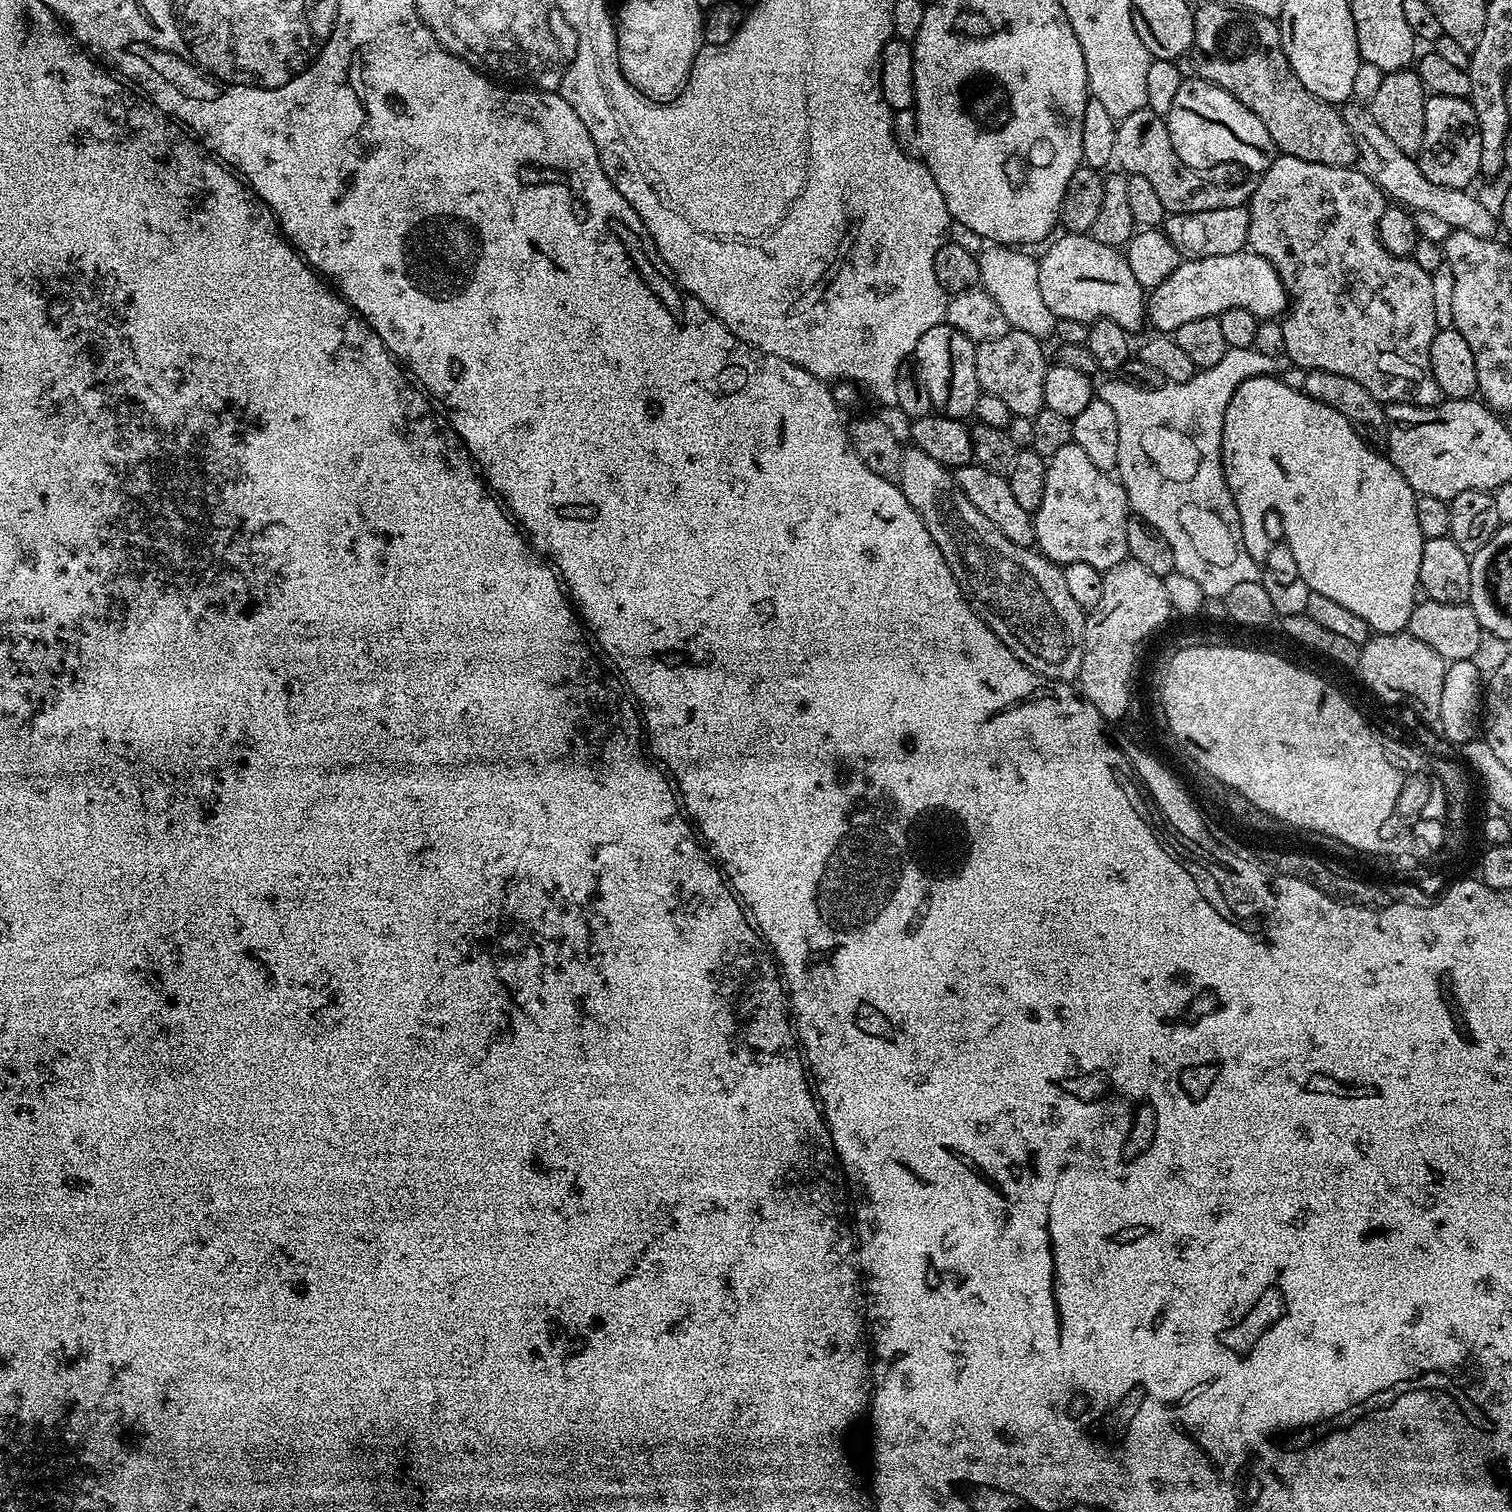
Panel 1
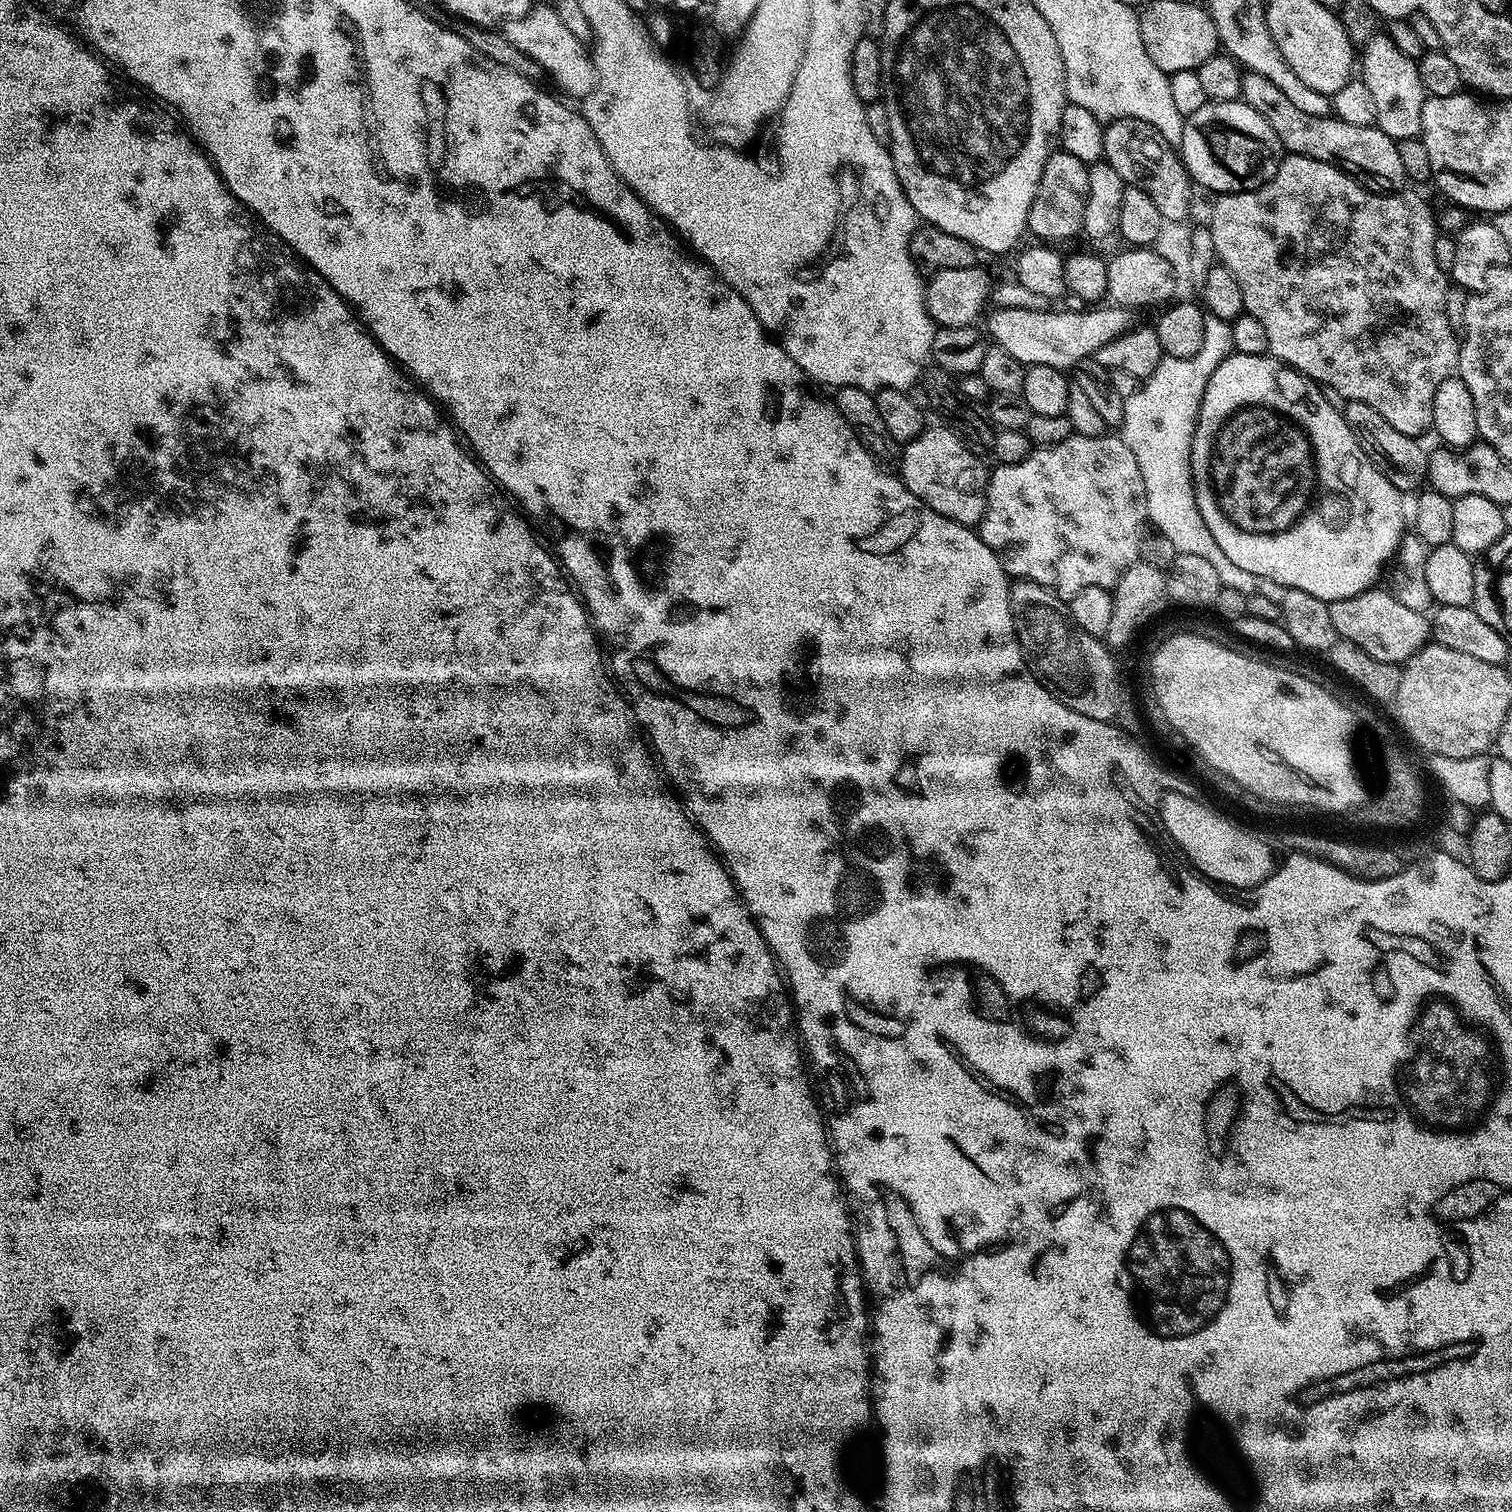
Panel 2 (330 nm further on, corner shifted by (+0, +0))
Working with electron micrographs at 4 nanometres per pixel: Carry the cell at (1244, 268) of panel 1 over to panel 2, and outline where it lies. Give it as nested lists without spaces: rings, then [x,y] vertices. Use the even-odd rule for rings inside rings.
[[[1092,306],[1083,312],[1070,312],[1067,310],[1049,310],[1035,312],[1021,308],[993,307],[988,316],[988,332],[992,335],[991,343],[997,348],[1006,350],[1006,354],[1018,358],[1025,366],[1037,364],[1038,366],[1054,366],[1061,370],[1070,370],[1080,360],[1095,357],[1096,352],[1118,337],[1129,331],[1129,309],[1119,306]]]

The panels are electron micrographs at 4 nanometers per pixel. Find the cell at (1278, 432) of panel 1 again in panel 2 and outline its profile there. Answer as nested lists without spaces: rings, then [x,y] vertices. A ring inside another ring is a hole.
[[[1236,352],[1226,357],[1218,366],[1218,370],[1210,374],[1210,382],[1200,403],[1200,417],[1196,420],[1196,429],[1192,435],[1194,494],[1198,510],[1202,514],[1202,522],[1206,522],[1206,530],[1210,530],[1214,542],[1218,542],[1218,550],[1222,550],[1222,554],[1226,554],[1226,558],[1230,558],[1230,562],[1234,562],[1238,570],[1265,576],[1288,589],[1306,590],[1306,594],[1314,594],[1314,598],[1325,602],[1345,600],[1357,596],[1360,592],[1367,592],[1377,583],[1380,567],[1384,563],[1385,567],[1393,559],[1396,547],[1400,544],[1400,537],[1406,528],[1406,508],[1404,512],[1404,504],[1400,501],[1403,500],[1402,494],[1392,485],[1391,479],[1385,473],[1383,476],[1372,465],[1372,460],[1364,453],[1363,446],[1365,447],[1361,437],[1344,421],[1343,411],[1326,402],[1324,393],[1315,380],[1295,372],[1271,354],[1255,356]]]

